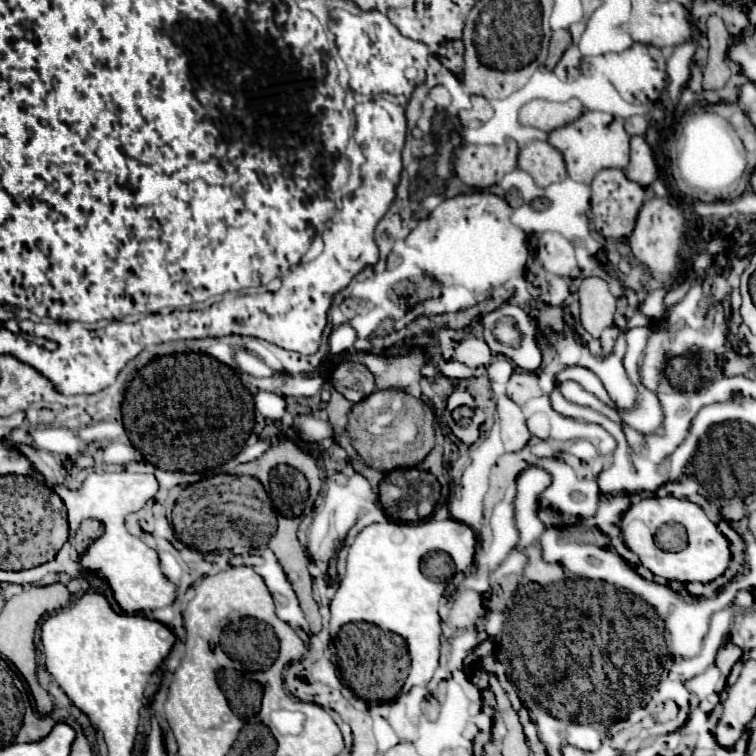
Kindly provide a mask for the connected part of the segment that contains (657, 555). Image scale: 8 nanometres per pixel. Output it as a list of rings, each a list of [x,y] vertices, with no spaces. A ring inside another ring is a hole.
[[[673,495],[667,497],[651,497],[651,499],[641,499],[629,507],[629,511],[623,515],[621,521],[621,535],[625,545],[639,557],[641,565],[653,571],[655,575],[663,579],[677,579],[677,581],[701,581],[709,583],[715,577],[723,575],[723,571],[729,565],[731,551],[729,551],[729,541],[725,535],[709,521],[709,517],[703,513],[703,509],[687,499],[677,499]],[[669,521],[679,521],[687,529],[687,547],[673,553],[665,551],[655,545],[653,541],[653,527],[661,527],[663,523]]]

